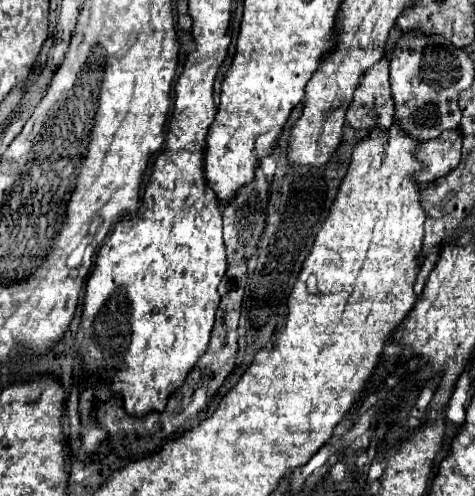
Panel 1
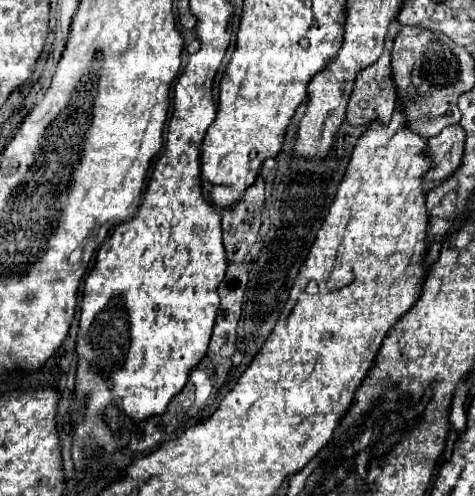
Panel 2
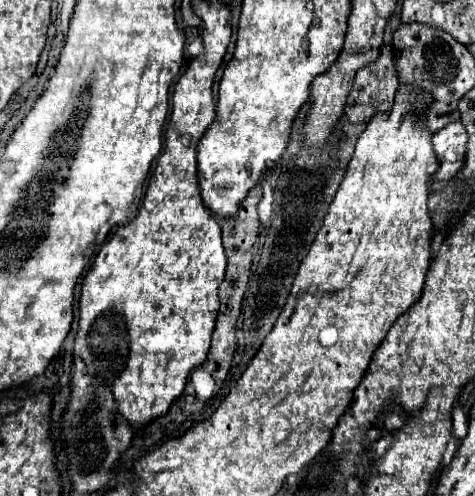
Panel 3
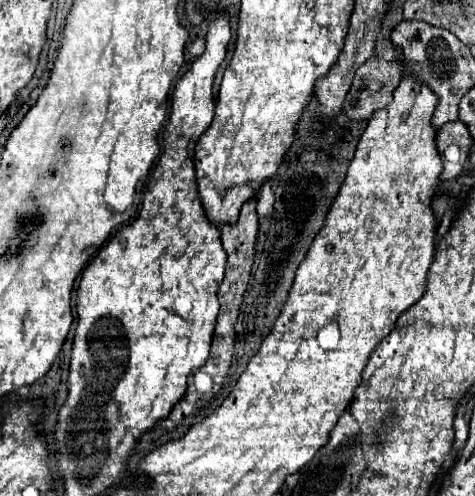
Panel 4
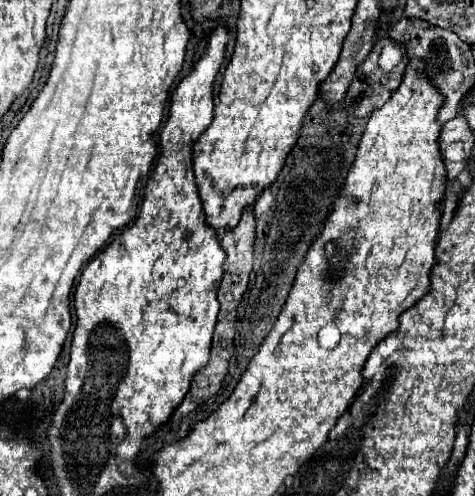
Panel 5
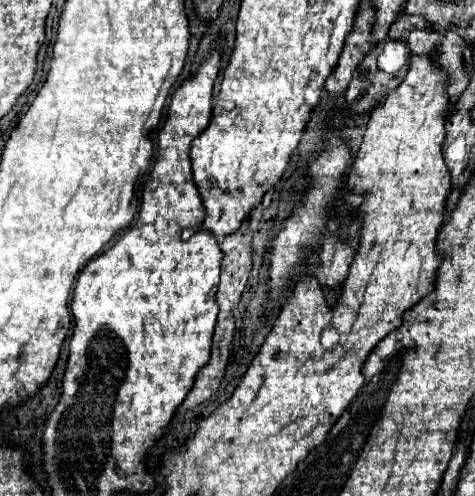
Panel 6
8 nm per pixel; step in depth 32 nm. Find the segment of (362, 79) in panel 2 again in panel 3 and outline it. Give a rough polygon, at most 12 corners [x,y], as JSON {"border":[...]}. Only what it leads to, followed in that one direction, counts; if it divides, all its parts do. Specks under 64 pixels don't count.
{"border":[[384,46],[356,72],[346,102],[352,124],[388,116],[398,78]]}

